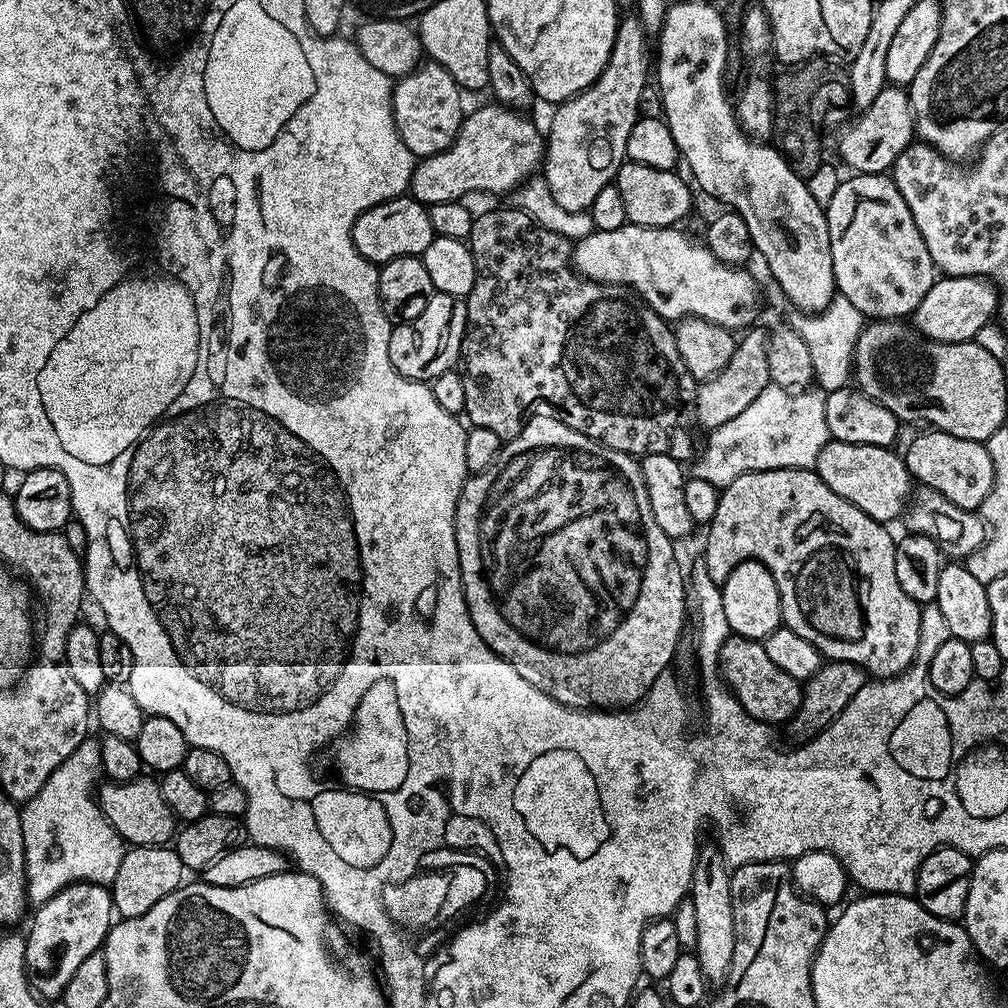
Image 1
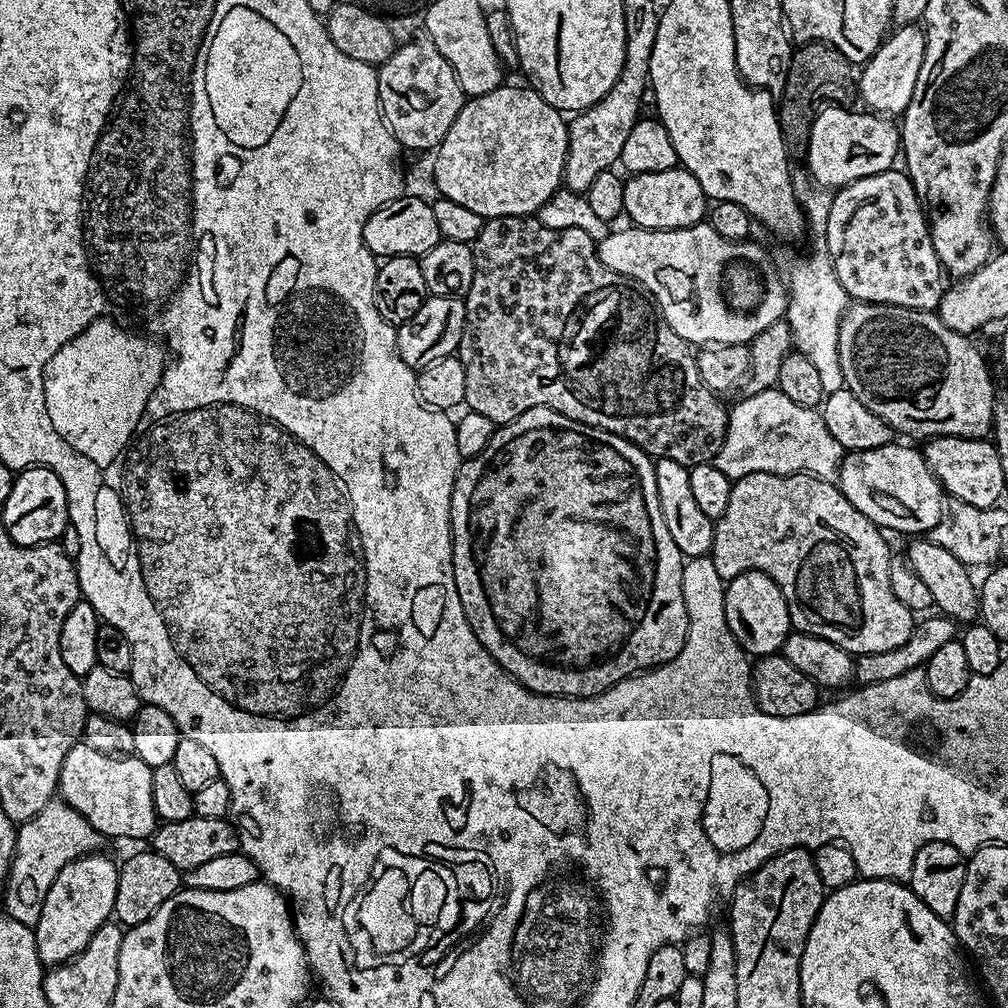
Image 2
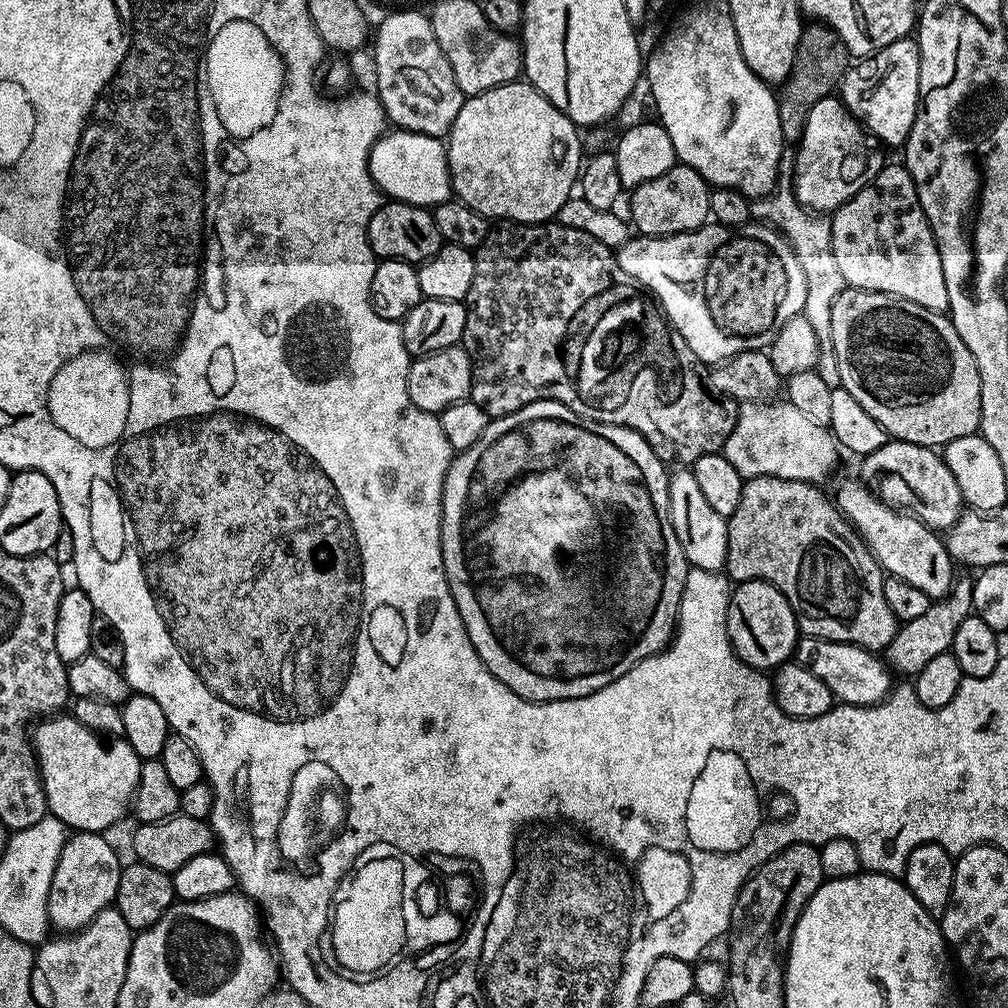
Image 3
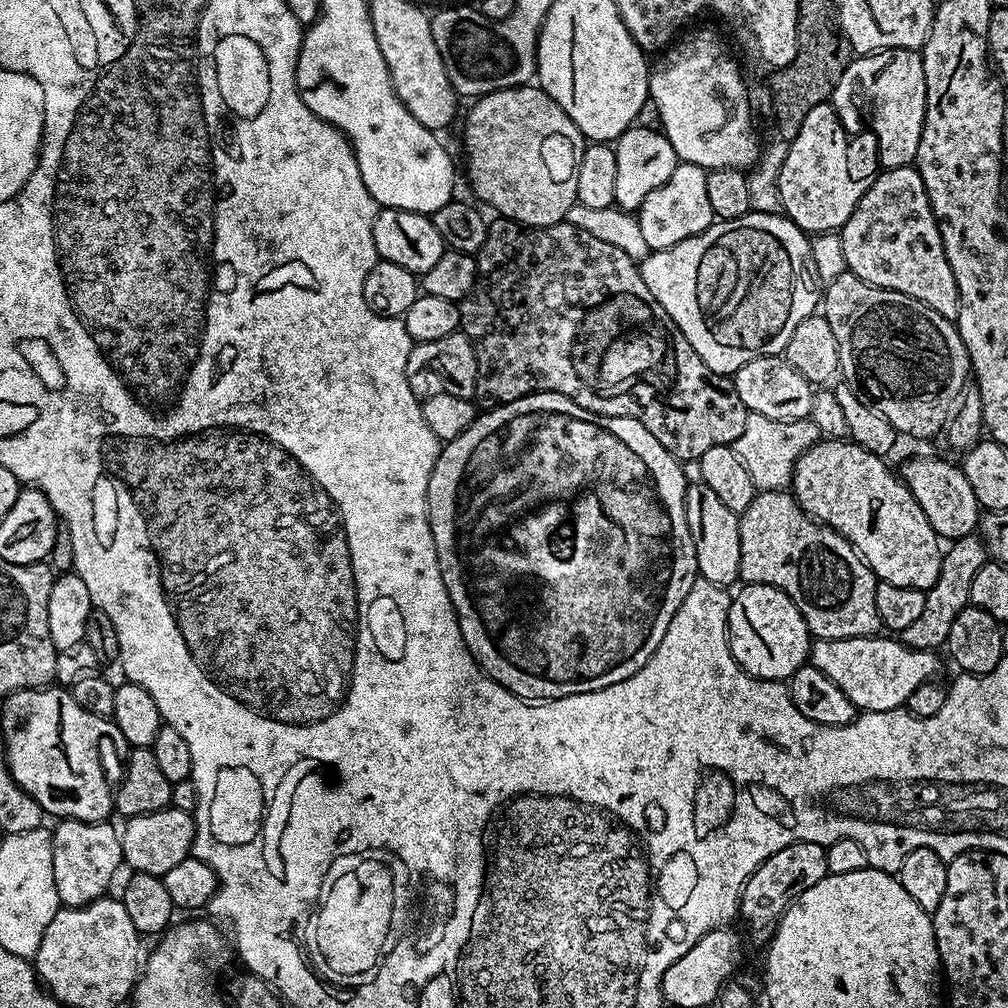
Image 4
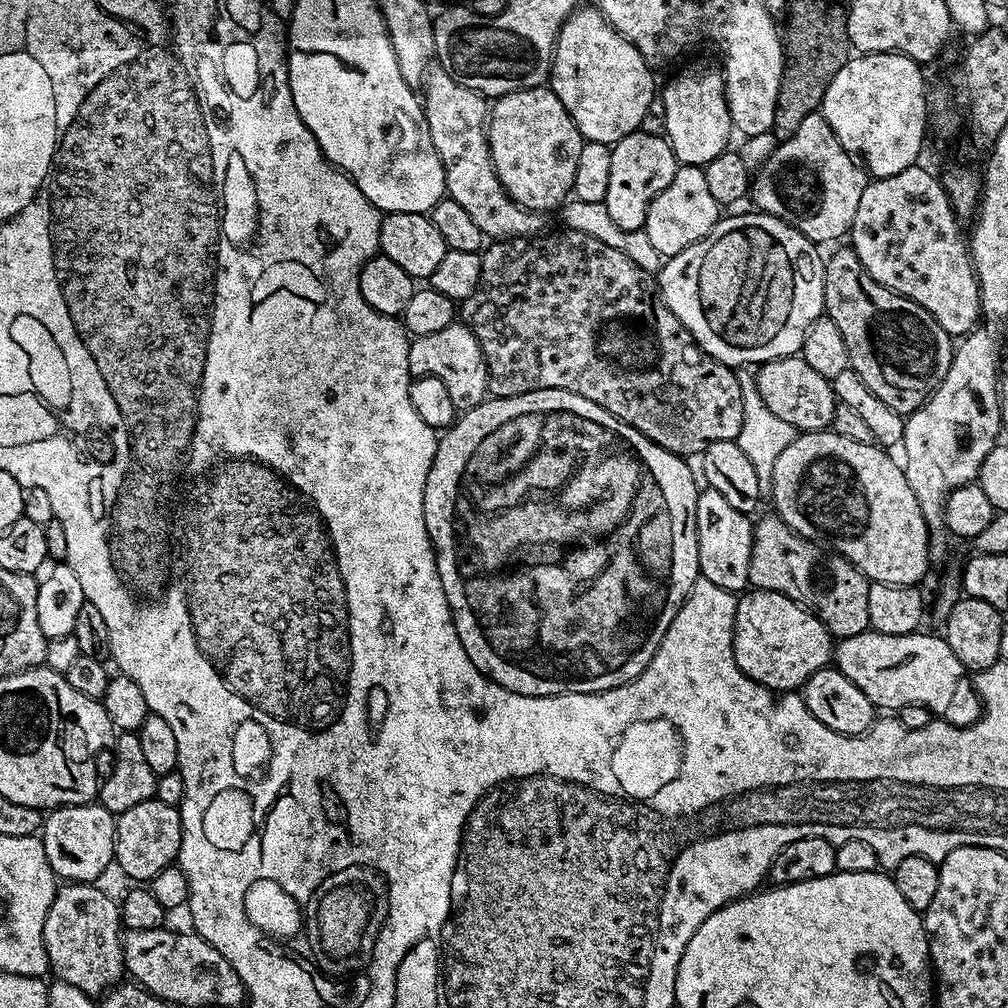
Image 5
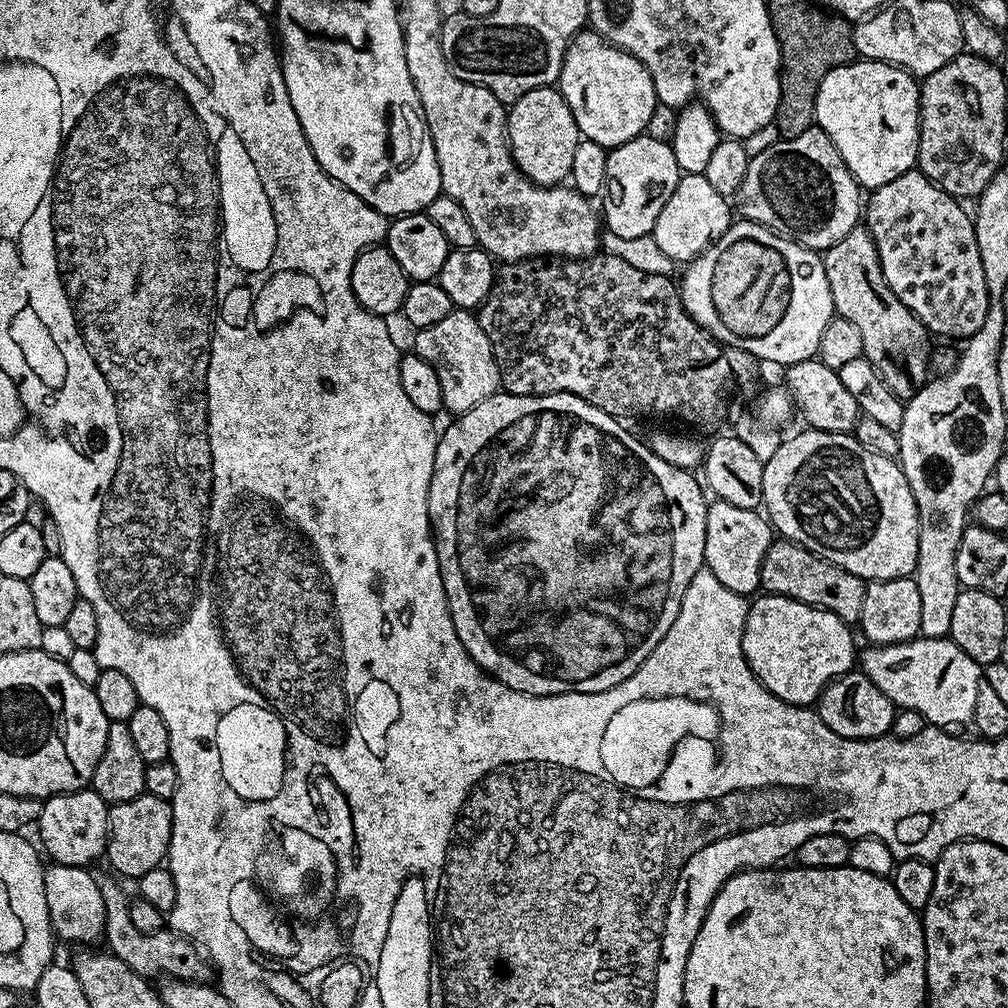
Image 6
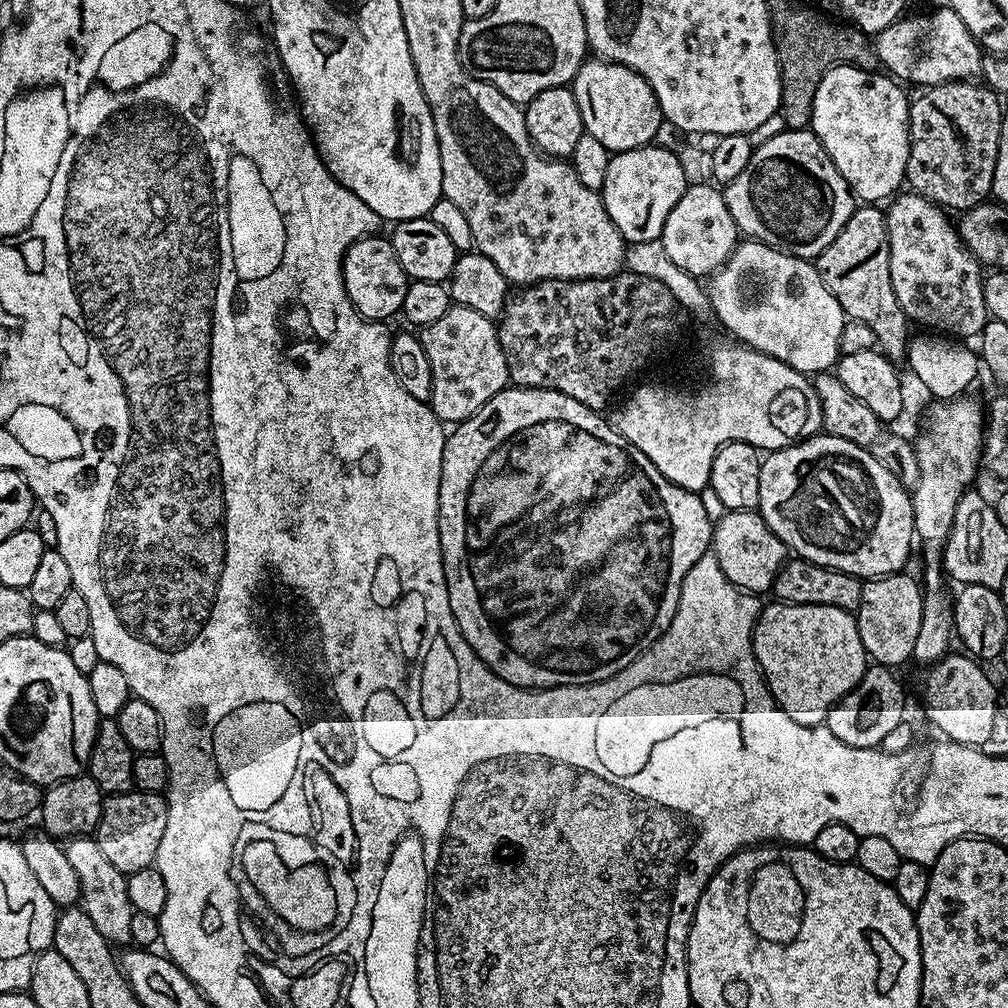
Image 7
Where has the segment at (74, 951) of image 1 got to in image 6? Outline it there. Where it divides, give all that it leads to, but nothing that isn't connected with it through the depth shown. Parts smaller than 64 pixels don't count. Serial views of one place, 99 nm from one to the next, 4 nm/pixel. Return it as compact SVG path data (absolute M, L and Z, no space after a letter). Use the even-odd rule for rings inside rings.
M91 787L61 796L49 796L44 800L38 821L39 843L48 851L47 859L66 866L92 866L96 859L105 855L108 846L109 804L103 801Z

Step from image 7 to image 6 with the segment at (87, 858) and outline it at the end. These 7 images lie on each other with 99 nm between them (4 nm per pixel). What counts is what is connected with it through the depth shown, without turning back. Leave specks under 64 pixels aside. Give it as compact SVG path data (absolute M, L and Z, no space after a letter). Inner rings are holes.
M100 880L100 890L102 892L102 902L107 906L104 915L104 935L102 937L107 951L113 952L130 970L134 970L138 975L145 978L160 976L169 980L187 980L189 982L208 982L213 979L214 969L206 959L205 953L197 945L193 944L187 936L181 936L179 932L171 930L161 930L154 934L142 934L142 930L137 930L134 922L130 922L130 896L120 889L121 881Z

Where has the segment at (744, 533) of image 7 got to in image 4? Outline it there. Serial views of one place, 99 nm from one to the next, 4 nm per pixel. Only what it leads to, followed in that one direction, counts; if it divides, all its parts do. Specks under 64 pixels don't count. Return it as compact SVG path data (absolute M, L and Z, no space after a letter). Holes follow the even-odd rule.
M702 482L689 483L684 495L684 506L686 522L688 523L688 529L692 535L694 550L696 551L696 571L699 579L706 582L714 582L721 586L729 586L728 584L734 582L737 583L740 580L740 551L738 550L739 515L732 512L730 506L726 506L726 502L722 502L722 498L718 498L718 494L714 494L714 490L710 490L710 486L706 486Z

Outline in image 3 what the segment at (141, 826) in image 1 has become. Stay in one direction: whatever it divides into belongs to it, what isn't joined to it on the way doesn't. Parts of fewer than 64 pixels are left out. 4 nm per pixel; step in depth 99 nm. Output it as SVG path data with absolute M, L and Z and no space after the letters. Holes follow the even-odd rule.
M56 714L45 719L40 729L34 732L34 751L40 765L40 780L44 783L44 793L51 815L57 816L69 829L76 832L107 833L124 815L129 815L133 807L133 796L139 785L141 758L123 740L116 738L107 748L105 741L97 733L78 722L70 714Z

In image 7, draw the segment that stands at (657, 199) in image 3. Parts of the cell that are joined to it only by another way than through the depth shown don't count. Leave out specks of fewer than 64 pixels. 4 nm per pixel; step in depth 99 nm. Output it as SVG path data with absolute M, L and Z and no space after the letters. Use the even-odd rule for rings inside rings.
M715 183L689 184L685 188L682 198L678 198L678 203L674 205L674 210L670 210L666 217L666 226L662 230L659 240L662 246L666 246L666 254L682 270L686 270L697 278L711 277L728 261L738 243L738 229L730 210L724 201L723 191Z

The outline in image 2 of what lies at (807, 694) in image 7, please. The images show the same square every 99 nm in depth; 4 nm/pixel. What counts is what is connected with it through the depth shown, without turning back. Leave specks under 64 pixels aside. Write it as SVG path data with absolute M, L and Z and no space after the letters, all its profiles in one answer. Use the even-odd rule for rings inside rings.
M743 572L727 581L726 622L730 626L730 634L744 647L749 657L777 655L783 649L789 632L793 631L792 619L786 606L786 598L782 590L769 576L761 572Z

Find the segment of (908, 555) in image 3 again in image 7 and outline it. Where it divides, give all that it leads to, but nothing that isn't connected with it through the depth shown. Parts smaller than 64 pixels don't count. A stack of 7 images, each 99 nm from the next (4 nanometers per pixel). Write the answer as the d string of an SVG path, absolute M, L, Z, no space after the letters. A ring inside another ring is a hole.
M817 434L808 440L801 440L799 444L791 444L789 448L777 448L769 451L762 460L762 478L758 482L758 498L760 507L758 509L760 517L774 530L776 537L797 557L808 560L811 564L820 564L824 568L833 568L839 572L845 572L857 578L875 578L877 576L891 576L894 572L899 572L905 566L908 555L914 548L914 529L912 527L912 498L909 489L903 488L894 474L874 458L871 451L863 444L846 442L846 438L841 436L830 436L827 434Z

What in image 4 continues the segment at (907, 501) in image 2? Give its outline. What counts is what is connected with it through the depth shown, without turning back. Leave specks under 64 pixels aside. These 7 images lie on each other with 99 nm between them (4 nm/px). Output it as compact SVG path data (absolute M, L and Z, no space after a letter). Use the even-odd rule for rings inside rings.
M916 456L898 468L898 475L910 494L914 494L918 506L922 506L922 514L926 514L937 536L951 542L977 531L982 509L978 498L974 498L974 489L970 487L970 482L966 482L963 467L956 465L955 468L950 461L935 460L932 456Z

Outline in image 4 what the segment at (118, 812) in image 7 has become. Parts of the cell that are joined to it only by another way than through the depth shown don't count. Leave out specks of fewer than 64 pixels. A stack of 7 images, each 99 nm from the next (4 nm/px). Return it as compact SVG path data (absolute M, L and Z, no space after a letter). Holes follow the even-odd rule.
M174 807L158 810L156 813L138 814L123 821L120 845L124 851L123 863L129 864L132 872L145 872L163 877L178 862L192 855L192 843L196 837L196 822L191 812Z

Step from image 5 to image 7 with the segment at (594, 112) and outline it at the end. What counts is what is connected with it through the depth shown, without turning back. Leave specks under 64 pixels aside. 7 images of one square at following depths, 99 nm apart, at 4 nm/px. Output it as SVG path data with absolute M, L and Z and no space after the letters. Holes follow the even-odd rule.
M588 58L585 59L584 65L576 71L576 77L572 80L570 87L578 102L578 110L582 114L585 133L598 138L598 142L602 142L602 146L606 146L609 152L613 154L625 152L653 143L662 119L660 107L654 98L654 90L650 90L648 83L634 70L621 64L613 64L603 58Z

